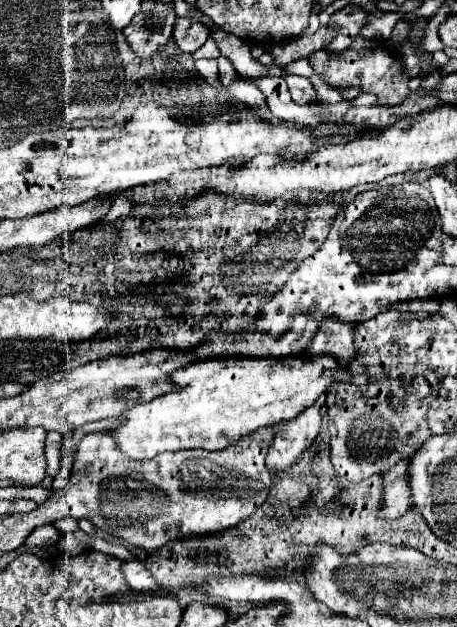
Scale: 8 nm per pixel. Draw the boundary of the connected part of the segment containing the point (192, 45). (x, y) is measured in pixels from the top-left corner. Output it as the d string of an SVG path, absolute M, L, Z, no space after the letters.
M176 18L174 34L172 34L176 46L182 52L194 52L208 40L208 28L192 18Z

